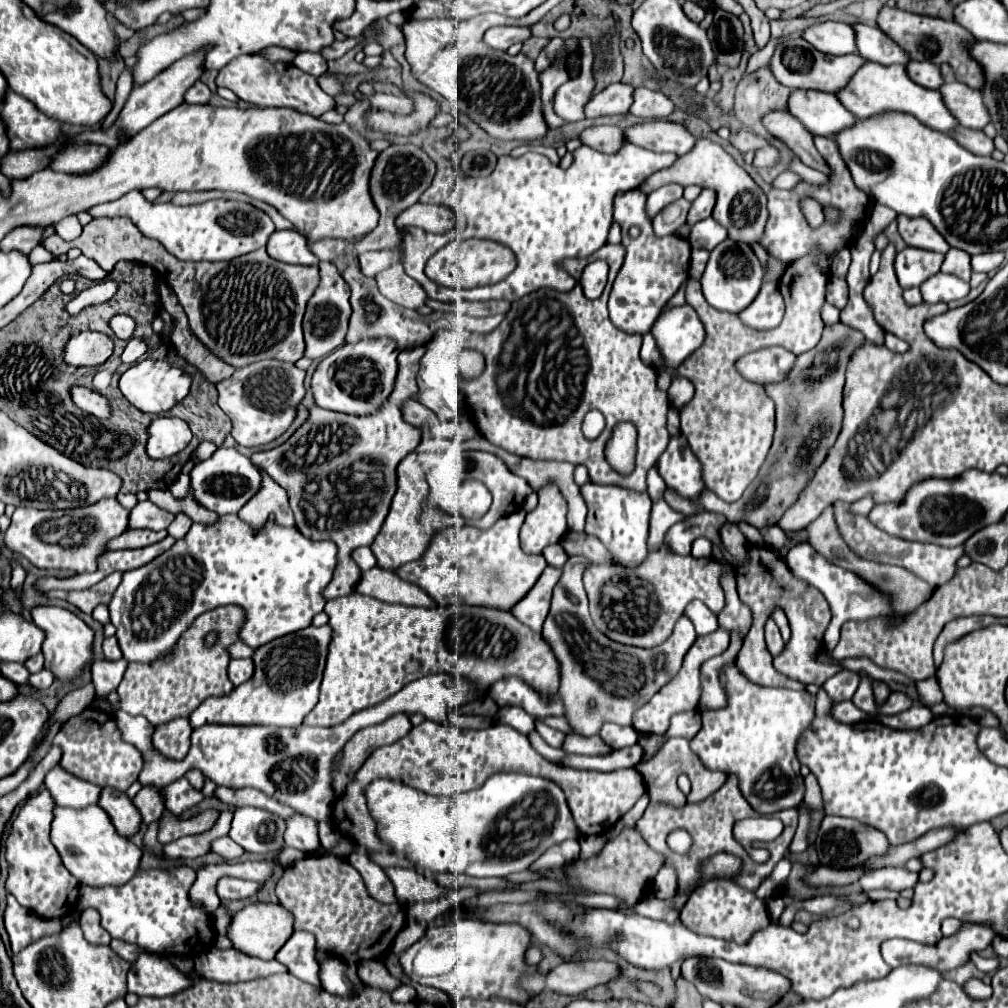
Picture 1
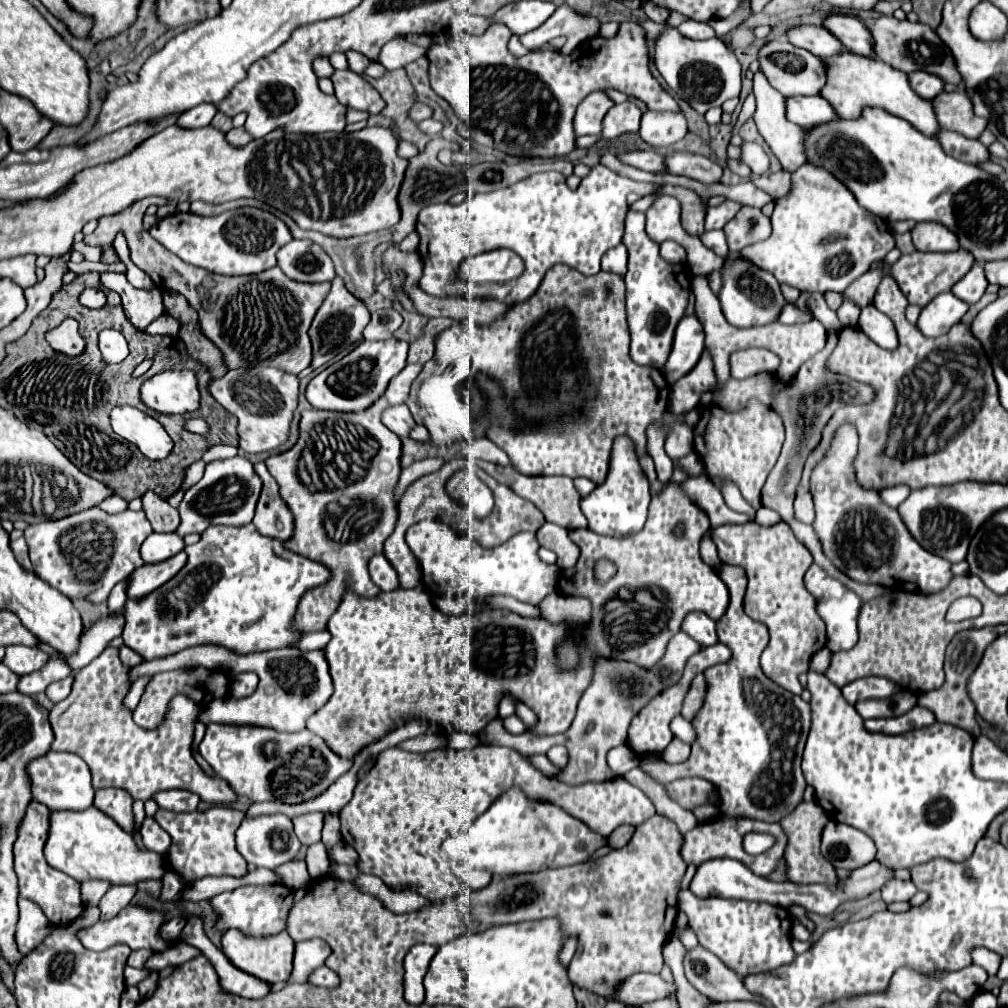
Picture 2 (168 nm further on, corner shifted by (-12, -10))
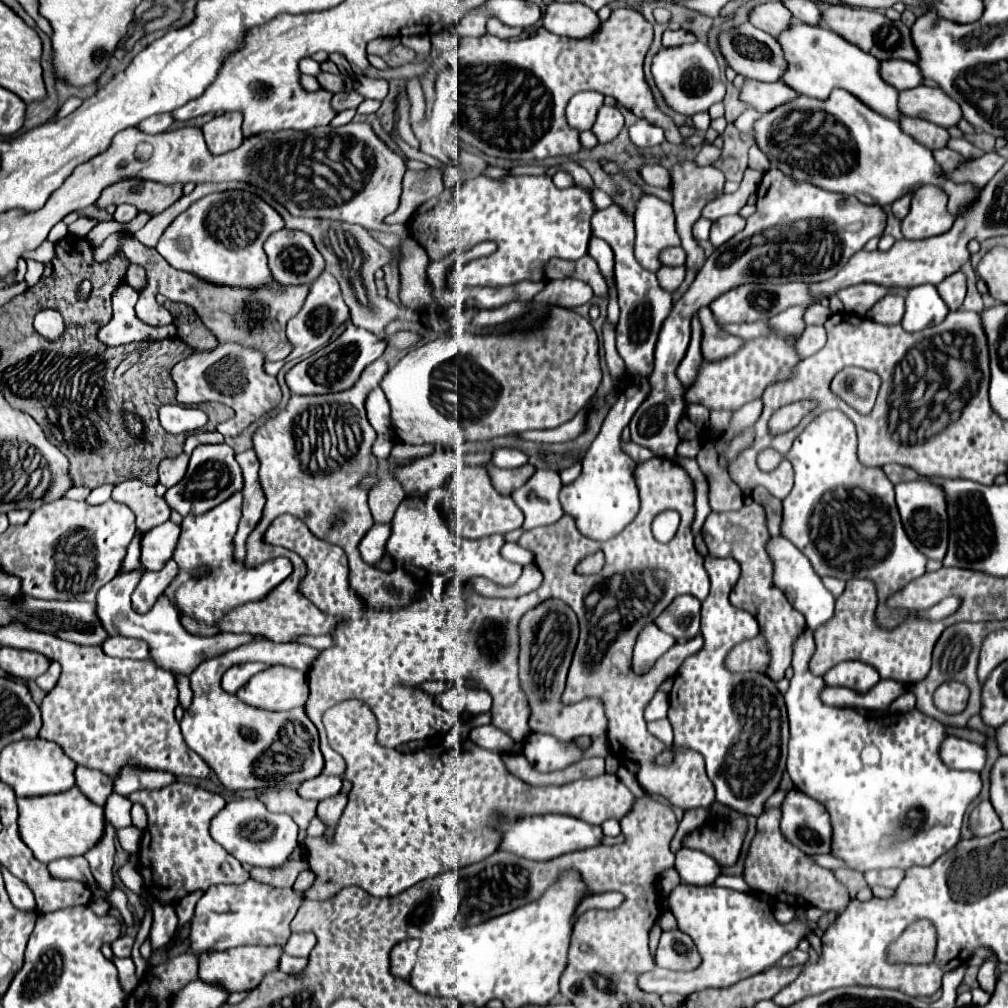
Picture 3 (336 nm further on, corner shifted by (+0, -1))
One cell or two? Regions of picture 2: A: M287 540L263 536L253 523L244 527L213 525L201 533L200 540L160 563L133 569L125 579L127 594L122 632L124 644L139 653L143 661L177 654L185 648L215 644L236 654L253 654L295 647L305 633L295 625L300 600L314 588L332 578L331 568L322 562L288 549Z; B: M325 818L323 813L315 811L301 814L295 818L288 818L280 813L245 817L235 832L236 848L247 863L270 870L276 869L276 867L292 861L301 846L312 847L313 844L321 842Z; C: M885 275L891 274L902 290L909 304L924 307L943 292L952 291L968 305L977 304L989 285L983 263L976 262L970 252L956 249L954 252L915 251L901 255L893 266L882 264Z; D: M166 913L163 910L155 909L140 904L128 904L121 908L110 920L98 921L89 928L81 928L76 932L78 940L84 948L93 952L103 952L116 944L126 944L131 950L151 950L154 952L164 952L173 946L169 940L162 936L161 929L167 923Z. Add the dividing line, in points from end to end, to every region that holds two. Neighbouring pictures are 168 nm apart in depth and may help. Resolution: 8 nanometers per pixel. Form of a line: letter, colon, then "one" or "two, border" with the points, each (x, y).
A: two, border (184, 549), (186, 553), (185, 563), (170, 579), (146, 595), (136, 599), (127, 598)
B: two, border (291, 818), (293, 832), (301, 845)
C: two, border (975, 261), (964, 275), (951, 286), (951, 290)
D: one

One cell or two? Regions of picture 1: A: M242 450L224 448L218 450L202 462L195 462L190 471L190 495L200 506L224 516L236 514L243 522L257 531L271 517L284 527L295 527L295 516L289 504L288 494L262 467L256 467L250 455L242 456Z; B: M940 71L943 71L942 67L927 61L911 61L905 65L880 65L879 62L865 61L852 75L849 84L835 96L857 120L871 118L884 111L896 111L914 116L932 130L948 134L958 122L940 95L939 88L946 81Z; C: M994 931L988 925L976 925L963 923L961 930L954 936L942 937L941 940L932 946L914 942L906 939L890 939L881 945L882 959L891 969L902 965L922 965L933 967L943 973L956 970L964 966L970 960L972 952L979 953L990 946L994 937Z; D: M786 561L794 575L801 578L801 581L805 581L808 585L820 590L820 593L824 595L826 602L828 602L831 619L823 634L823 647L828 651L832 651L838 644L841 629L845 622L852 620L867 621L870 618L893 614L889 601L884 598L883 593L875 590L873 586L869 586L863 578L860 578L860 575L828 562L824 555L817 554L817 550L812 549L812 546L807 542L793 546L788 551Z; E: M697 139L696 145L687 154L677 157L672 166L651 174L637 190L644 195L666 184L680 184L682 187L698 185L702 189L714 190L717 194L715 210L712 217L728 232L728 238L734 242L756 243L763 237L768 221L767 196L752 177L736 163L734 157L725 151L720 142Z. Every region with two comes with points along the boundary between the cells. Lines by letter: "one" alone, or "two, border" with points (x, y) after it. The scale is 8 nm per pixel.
A: two, border (259, 467), (258, 471), (261, 475), (260, 486), (255, 494), (237, 512), (237, 515)
B: two, border (905, 64), (907, 75), (912, 80), (924, 87), (938, 90)
C: one
D: one
E: one

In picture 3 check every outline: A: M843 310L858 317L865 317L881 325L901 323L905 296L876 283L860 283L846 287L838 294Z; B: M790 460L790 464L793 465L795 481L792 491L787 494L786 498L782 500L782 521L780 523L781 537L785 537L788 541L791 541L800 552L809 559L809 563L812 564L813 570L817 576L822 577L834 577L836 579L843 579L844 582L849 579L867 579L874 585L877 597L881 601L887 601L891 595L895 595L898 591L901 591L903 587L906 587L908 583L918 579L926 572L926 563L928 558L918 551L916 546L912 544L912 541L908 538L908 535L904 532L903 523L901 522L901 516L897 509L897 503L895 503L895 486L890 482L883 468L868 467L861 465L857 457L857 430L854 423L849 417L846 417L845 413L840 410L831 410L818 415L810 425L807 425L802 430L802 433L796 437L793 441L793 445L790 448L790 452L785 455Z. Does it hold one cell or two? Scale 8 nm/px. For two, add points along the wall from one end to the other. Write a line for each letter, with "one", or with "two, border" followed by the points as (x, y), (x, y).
A: two, border (893, 293), (886, 294), (881, 298), (865, 316)
B: one

